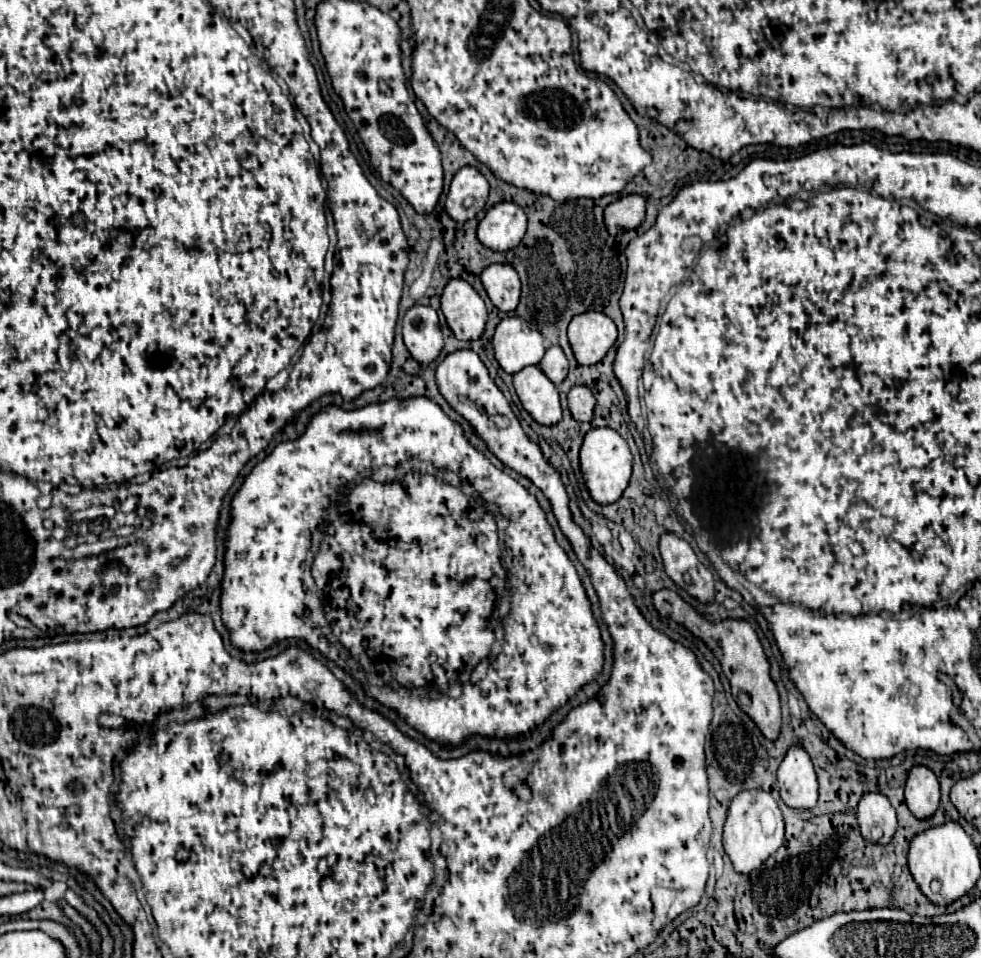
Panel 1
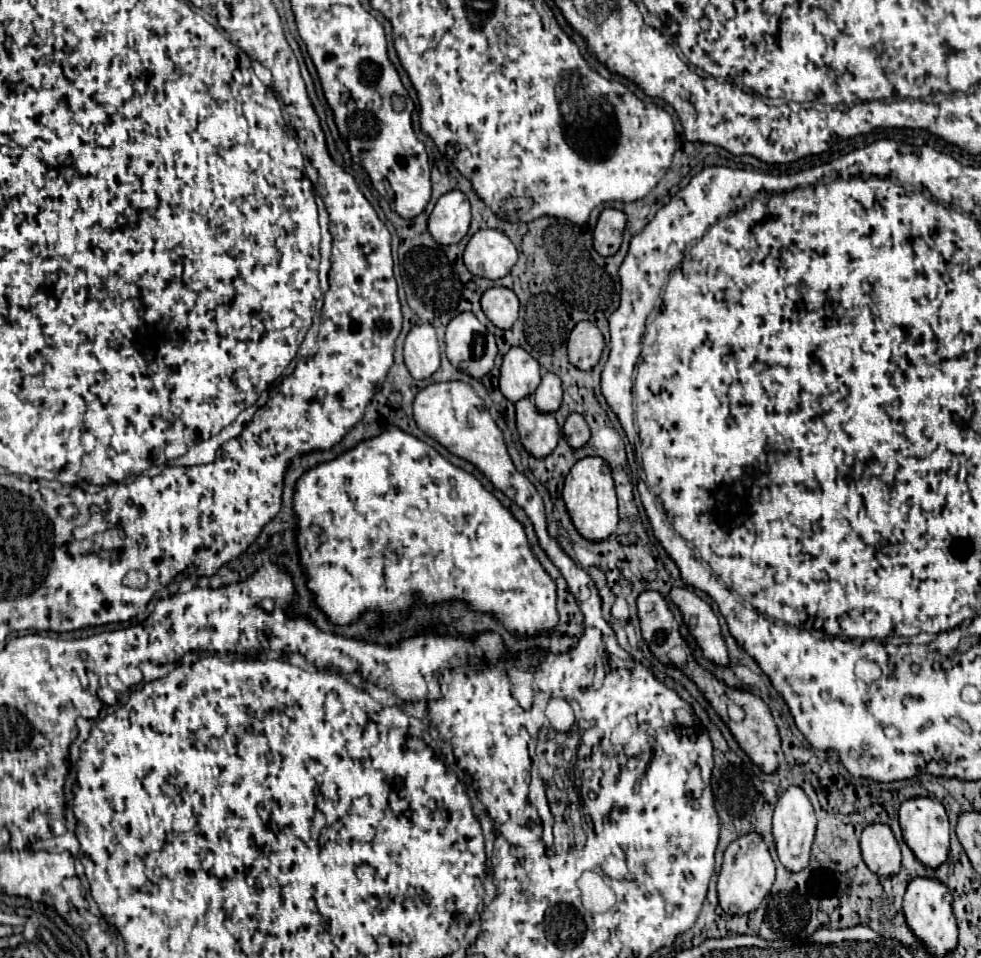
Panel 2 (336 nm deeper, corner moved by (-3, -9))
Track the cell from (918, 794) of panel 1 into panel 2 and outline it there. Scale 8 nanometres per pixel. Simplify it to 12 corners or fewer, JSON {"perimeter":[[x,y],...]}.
{"perimeter":[[909,798],[899,808],[907,846],[925,866],[949,854],[941,802]]}

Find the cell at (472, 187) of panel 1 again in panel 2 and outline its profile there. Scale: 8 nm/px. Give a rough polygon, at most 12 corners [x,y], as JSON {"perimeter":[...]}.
{"perimeter":[[459,190],[443,194],[429,232],[441,244],[463,240],[471,206]]}

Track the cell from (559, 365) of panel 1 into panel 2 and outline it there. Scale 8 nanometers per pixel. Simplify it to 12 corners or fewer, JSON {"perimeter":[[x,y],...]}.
{"perimeter":[[547,372],[533,394],[541,412],[557,412],[563,398],[561,378]]}

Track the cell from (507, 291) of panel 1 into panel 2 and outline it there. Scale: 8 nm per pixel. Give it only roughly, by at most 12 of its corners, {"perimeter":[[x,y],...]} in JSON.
{"perimeter":[[493,286],[481,308],[497,328],[511,328],[519,314],[513,290]]}

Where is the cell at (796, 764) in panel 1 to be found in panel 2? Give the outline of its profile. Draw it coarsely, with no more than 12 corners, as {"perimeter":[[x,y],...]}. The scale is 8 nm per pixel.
{"perimeter":[[789,786],[773,814],[775,848],[787,870],[809,864],[817,816]]}

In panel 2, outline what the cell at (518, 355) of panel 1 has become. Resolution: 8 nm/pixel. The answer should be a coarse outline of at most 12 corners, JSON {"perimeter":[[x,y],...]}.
{"perimeter":[[515,346],[503,356],[499,388],[507,400],[531,396],[539,362]]}

